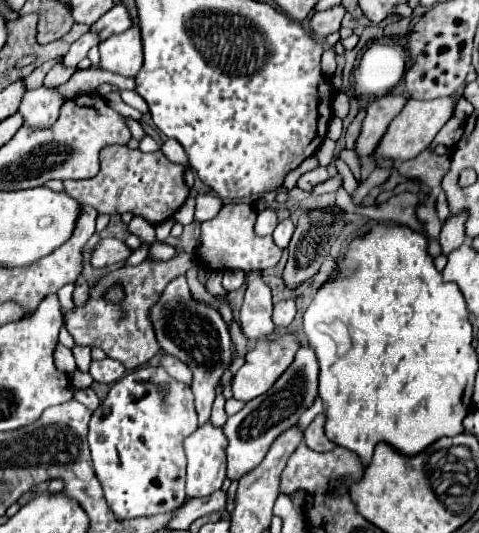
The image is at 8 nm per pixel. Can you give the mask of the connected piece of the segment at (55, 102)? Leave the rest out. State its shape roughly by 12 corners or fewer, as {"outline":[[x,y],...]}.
{"outline":[[54,88],[26,92],[18,112],[26,126],[48,128],[66,98]]}

